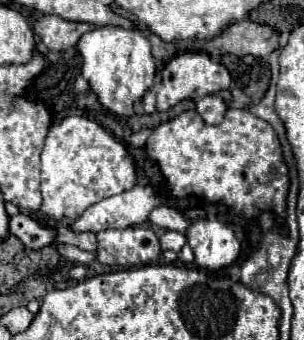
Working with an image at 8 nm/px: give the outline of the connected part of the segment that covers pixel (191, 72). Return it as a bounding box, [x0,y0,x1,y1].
[153,51,231,111]

